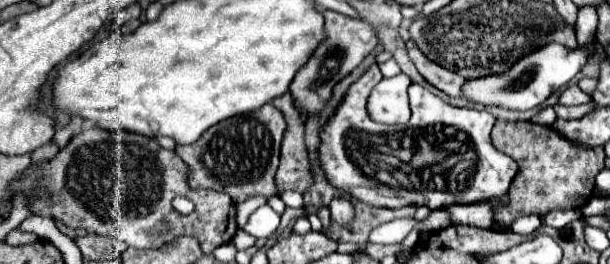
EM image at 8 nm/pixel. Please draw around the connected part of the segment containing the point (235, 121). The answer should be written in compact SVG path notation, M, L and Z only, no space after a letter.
M267 103L257 111L237 115L209 127L195 143L177 145L175 153L185 161L189 169L187 183L193 189L225 191L235 203L247 201L255 195L273 197L279 195L275 173L279 167L279 147L283 131L283 113Z

